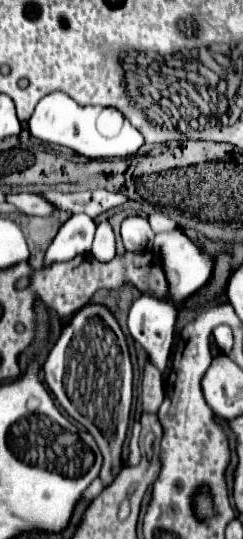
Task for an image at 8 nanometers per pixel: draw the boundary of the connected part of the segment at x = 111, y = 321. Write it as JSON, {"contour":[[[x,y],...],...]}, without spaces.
{"contour":[[[86,304],[64,326],[42,370],[48,388],[54,392],[62,408],[94,436],[104,456],[100,480],[104,484],[112,484],[116,480],[114,470],[118,470],[124,462],[122,446],[130,422],[134,380],[126,336],[116,316],[104,304]]]}

